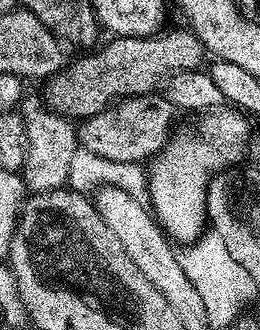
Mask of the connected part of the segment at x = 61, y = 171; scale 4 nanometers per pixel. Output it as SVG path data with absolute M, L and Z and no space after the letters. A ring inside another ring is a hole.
M27 93L19 103L19 111L25 124L26 156L20 171L27 191L42 193L61 189L68 181L72 157L79 149L77 129L65 115L46 107L38 93Z

